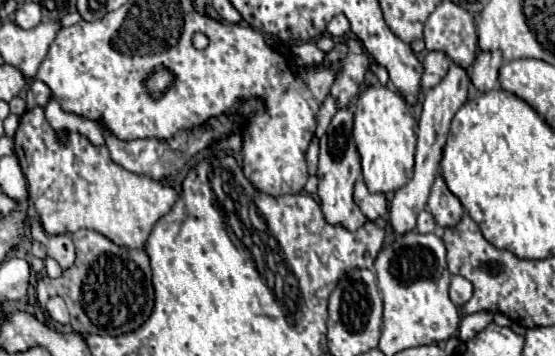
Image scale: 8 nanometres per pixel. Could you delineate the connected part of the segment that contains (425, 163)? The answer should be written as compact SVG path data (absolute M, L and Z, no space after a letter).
M450 64L450 70L444 76L444 80L440 84L436 84L436 88L430 88L424 94L422 118L420 118L420 126L418 126L418 146L416 146L414 174L404 188L396 190L396 196L390 202L390 222L392 222L392 228L396 230L396 234L404 234L404 232L414 230L418 212L426 208L428 194L430 194L430 188L432 188L432 182L436 178L438 164L440 164L440 158L442 158L442 148L446 144L450 120L456 114L456 110L468 100L468 86L470 86L468 70L460 68L460 64Z

